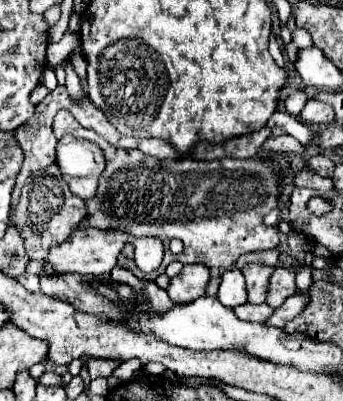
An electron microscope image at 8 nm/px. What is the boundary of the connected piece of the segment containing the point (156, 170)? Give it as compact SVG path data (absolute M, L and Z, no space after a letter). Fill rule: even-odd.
M62 110L54 118L54 134L56 138L62 138L66 134L78 136L78 138L88 138L96 142L104 150L106 158L106 170L98 178L98 190L94 198L86 200L86 218L80 222L80 228L100 228L100 230L124 230L130 236L154 236L162 240L164 244L164 260L154 274L144 274L136 264L134 264L134 246L126 244L122 248L122 254L118 256L118 266L130 270L134 276L144 278L144 280L156 280L166 266L176 258L182 264L204 264L208 268L236 268L236 260L242 254L248 252L262 252L262 250L272 250L280 244L280 232L274 226L264 226L264 216L278 206L282 190L280 184L290 172L290 160L284 156L254 156L246 160L238 160L234 156L224 156L218 160L158 160L154 156L142 154L140 150L122 150L110 146L100 134L94 130L88 130L76 122L76 118ZM180 238L184 242L184 252L180 256L170 254L168 244L170 240Z

